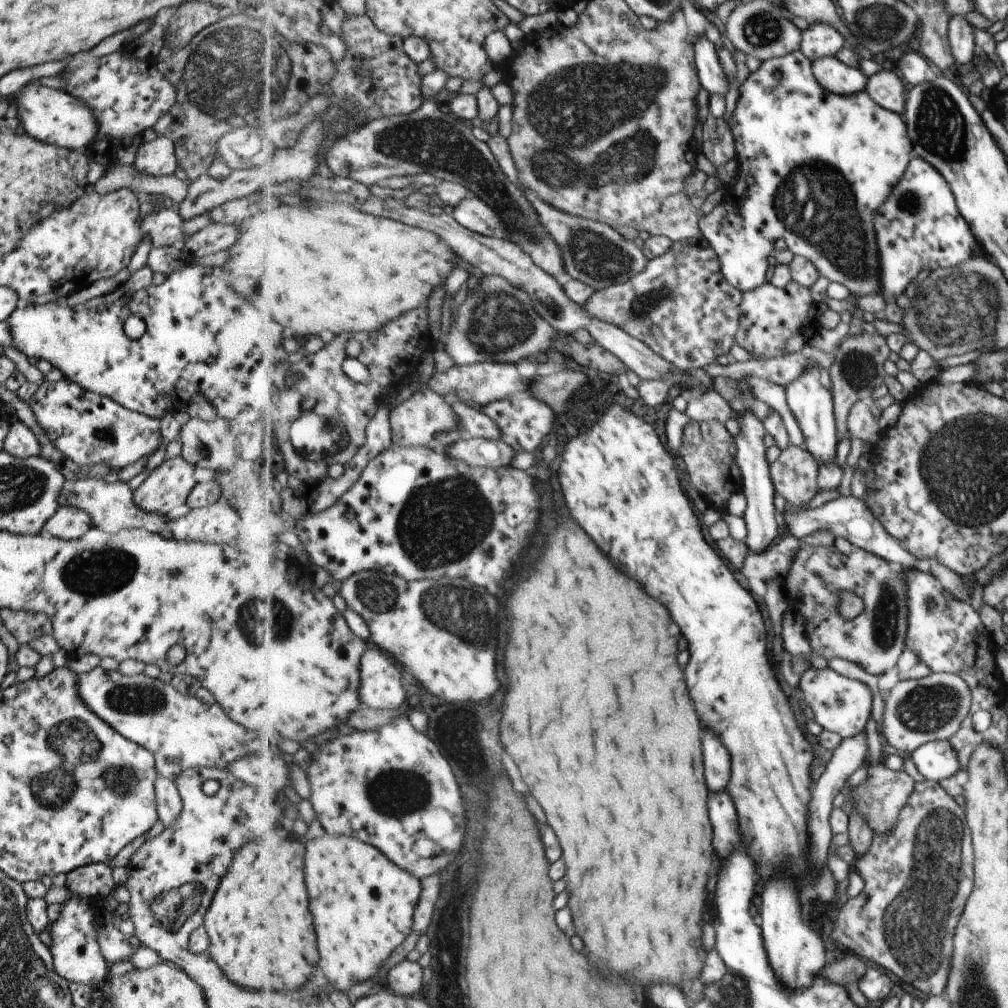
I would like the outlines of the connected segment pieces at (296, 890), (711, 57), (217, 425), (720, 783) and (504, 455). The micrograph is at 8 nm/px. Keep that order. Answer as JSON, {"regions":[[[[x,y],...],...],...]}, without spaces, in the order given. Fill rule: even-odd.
{"regions":[[[[279,828],[273,836],[267,832],[263,836],[259,836],[257,840],[251,840],[247,844],[243,844],[231,860],[229,868],[227,868],[226,874],[218,882],[217,889],[213,894],[211,903],[203,916],[203,930],[207,934],[207,951],[206,955],[215,962],[217,968],[219,968],[220,974],[225,974],[229,980],[233,980],[235,984],[241,984],[243,988],[251,988],[253,990],[259,990],[259,988],[265,988],[265,990],[281,990],[281,992],[294,991],[293,988],[303,988],[309,985],[309,976],[313,974],[317,962],[319,962],[319,950],[317,950],[317,932],[315,932],[315,924],[313,924],[313,912],[309,908],[309,892],[307,892],[307,886],[305,886],[305,842],[299,838],[293,838],[289,830]]],[[[706,36],[695,42],[695,64],[702,86],[711,94],[727,94],[729,78],[723,70],[718,50]]],[[[190,410],[191,417],[179,430],[176,439],[181,443],[181,458],[187,464],[193,464],[202,469],[209,469],[215,473],[226,472],[238,460],[236,455],[237,431],[240,423],[229,418],[217,416],[212,421],[204,421],[194,416]]],[[[707,730],[707,734],[703,736],[703,752],[707,766],[707,784],[713,792],[727,790],[731,780],[731,756],[721,738],[711,730]]],[[[464,437],[463,440],[455,442],[453,446],[447,446],[445,454],[449,454],[449,458],[453,458],[453,460],[467,462],[469,466],[499,469],[509,467],[516,452],[501,439]]]]}

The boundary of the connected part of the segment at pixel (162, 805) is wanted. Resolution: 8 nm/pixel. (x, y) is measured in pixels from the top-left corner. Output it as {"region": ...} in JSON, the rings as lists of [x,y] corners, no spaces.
{"region":[[[156,775],[153,790],[155,790],[155,812],[158,820],[163,827],[173,824],[175,816],[181,813],[181,800],[174,782]]]}

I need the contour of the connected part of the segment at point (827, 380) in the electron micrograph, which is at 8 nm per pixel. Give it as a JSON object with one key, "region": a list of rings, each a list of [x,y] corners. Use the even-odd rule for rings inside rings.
{"region":[[[813,364],[805,368],[805,372],[801,370],[801,376],[786,387],[788,406],[799,420],[801,431],[805,436],[805,449],[810,451],[816,460],[825,464],[831,464],[837,460],[837,448],[840,441],[834,412],[833,388],[830,370],[813,366]]]}

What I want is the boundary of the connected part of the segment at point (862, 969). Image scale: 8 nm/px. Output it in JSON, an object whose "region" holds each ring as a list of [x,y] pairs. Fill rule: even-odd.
{"region":[[[847,955],[842,960],[834,960],[832,964],[823,966],[823,970],[817,974],[825,982],[830,984],[858,983],[867,974],[867,966],[856,955]]]}

